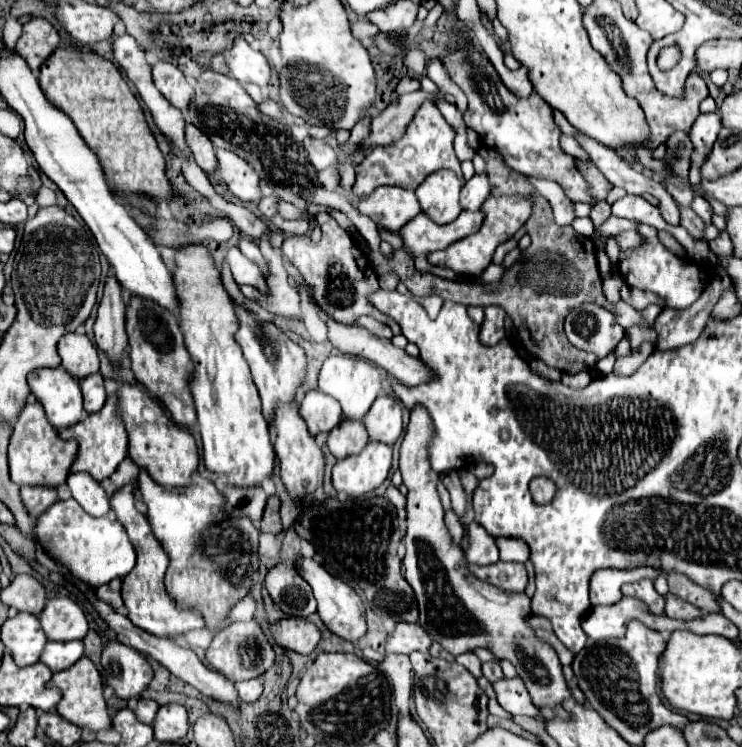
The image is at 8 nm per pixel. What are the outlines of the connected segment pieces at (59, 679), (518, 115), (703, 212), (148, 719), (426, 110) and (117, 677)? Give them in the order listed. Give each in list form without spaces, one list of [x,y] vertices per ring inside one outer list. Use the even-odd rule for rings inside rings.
[[[88,657],[78,659],[78,663],[74,663],[74,667],[54,673],[52,679],[48,681],[48,687],[56,687],[62,691],[62,699],[56,705],[56,713],[62,715],[66,721],[72,721],[78,727],[88,727],[90,731],[102,731],[102,729],[110,729],[112,721],[106,709],[106,701],[102,695],[102,681],[100,681],[100,673],[96,671],[94,663]]]
[[[478,47],[470,51],[470,59],[462,59],[460,51],[450,51],[442,59],[442,63],[450,79],[468,97],[468,109],[464,113],[466,125],[480,135],[486,147],[498,151],[510,169],[536,179],[552,179],[562,185],[564,193],[572,201],[590,203],[594,207],[590,219],[594,221],[596,229],[610,217],[610,205],[606,201],[602,203],[592,201],[592,197],[588,195],[588,183],[576,169],[574,157],[570,157],[560,149],[558,143],[560,129],[552,119],[552,107],[538,93],[532,93],[528,99],[522,99],[516,97],[512,91],[508,91],[502,79],[498,79],[494,65],[486,59],[486,55]]]
[[[696,197],[696,199],[690,203],[690,207],[694,209],[694,213],[698,213],[698,217],[700,217],[706,225],[712,223],[712,207],[710,207],[708,201],[702,201],[702,197]]]
[[[138,699],[138,705],[136,705],[136,717],[138,717],[138,721],[142,721],[146,725],[152,725],[156,713],[158,713],[158,703],[156,701]]]
[[[426,101],[422,103],[422,109],[414,113],[414,119],[410,127],[406,127],[402,139],[390,145],[370,147],[370,151],[366,151],[366,159],[358,163],[356,167],[356,181],[352,185],[352,191],[358,197],[370,195],[380,185],[396,185],[396,187],[414,191],[430,173],[444,169],[444,167],[452,169],[458,175],[458,179],[466,183],[462,169],[460,169],[460,161],[454,155],[452,141],[454,141],[454,129],[446,123],[438,107],[434,107],[432,101]]]
[[[110,639],[104,645],[100,663],[108,685],[112,685],[116,695],[122,699],[138,697],[152,681],[148,659],[118,639]]]

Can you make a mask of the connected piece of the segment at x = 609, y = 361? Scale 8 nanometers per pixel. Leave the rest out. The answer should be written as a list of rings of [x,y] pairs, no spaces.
[[[614,349],[614,351],[610,353],[610,355],[598,361],[598,363],[595,366],[595,371],[598,372],[599,374],[607,375],[608,373],[613,372],[615,362],[616,362],[616,357]]]

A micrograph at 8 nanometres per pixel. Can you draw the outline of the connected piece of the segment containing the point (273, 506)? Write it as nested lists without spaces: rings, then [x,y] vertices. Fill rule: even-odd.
[[[274,495],[268,499],[266,509],[264,509],[264,517],[262,517],[262,531],[264,533],[280,533],[282,531],[282,523],[280,523],[280,499]]]

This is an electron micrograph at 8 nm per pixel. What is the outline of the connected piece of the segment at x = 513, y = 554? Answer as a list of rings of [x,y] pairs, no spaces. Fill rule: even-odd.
[[[496,537],[496,547],[500,549],[500,559],[502,561],[520,561],[520,563],[524,563],[528,559],[528,545],[520,539]]]

